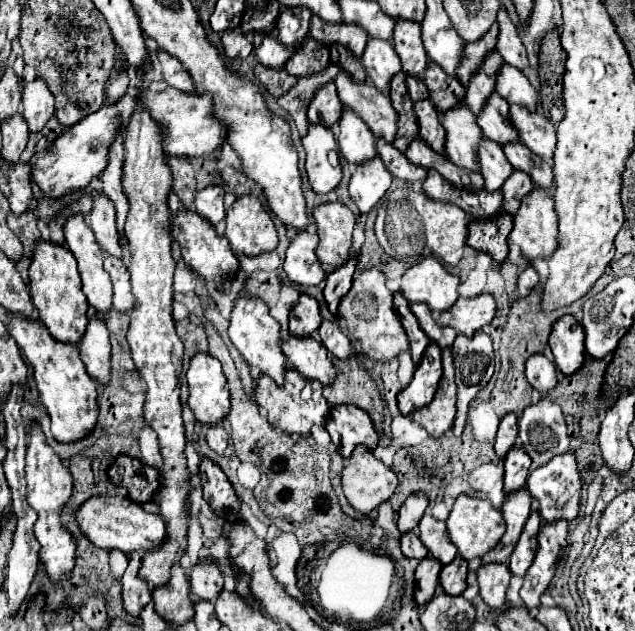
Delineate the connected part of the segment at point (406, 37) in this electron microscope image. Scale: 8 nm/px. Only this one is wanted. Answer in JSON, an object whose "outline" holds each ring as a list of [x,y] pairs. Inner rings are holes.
{"outline":[[[397,19],[393,31],[393,45],[397,55],[401,57],[403,73],[411,77],[423,77],[429,61],[421,43],[421,27],[419,23]]]}

